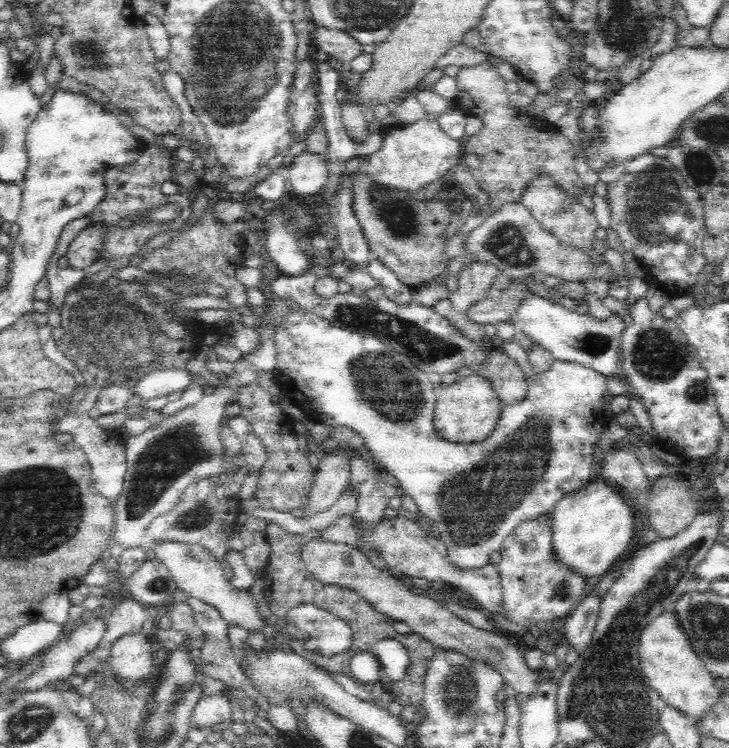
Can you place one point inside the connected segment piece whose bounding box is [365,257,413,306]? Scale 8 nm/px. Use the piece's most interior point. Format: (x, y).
(390, 287)

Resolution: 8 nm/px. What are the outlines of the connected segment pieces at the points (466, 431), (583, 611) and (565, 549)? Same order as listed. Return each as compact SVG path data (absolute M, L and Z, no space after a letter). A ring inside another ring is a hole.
M474 373L459 377L445 388L438 388L434 409L433 425L442 438L448 442L468 444L488 438L497 425L501 402L490 381L482 374Z
M592 590L571 610L564 623L565 638L568 645L574 648L578 655L582 655L590 646L595 624L599 616L599 606L602 598L598 591Z
M597 476L584 488L566 494L550 511L552 548L555 557L574 572L607 576L623 561L635 540L638 527L636 509L604 479Z

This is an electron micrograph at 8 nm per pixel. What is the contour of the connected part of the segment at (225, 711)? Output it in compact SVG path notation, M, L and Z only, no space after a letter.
M224 693L203 696L196 703L192 719L196 724L196 729L202 731L209 731L216 724L230 721L231 707L229 698Z

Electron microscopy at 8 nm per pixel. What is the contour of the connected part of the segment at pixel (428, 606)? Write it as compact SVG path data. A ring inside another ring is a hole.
M308 541L301 544L301 559L306 570L324 585L338 585L350 590L356 590L378 612L385 614L394 621L406 622L412 633L418 634L434 647L443 648L449 652L458 652L477 662L493 664L499 674L505 679L507 686L517 694L534 695L541 684L538 672L531 670L526 664L524 654L519 648L510 646L506 638L498 633L478 629L457 617L446 607L426 595L416 595L402 585L400 578L396 578L387 570L372 565L362 550L346 543L331 541Z

